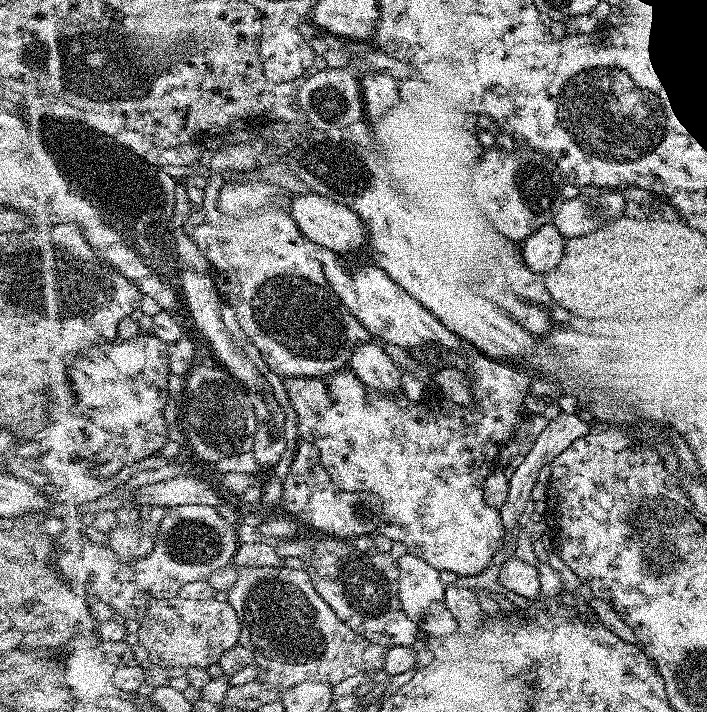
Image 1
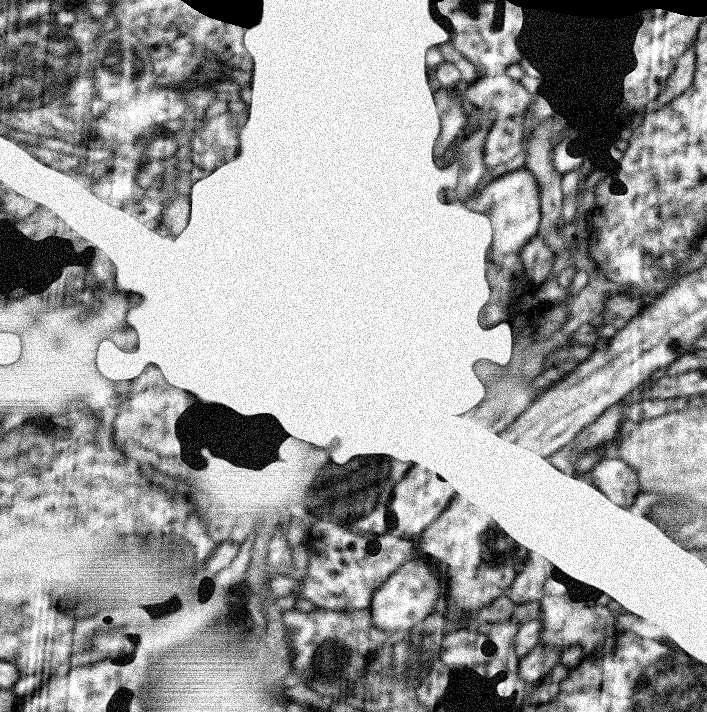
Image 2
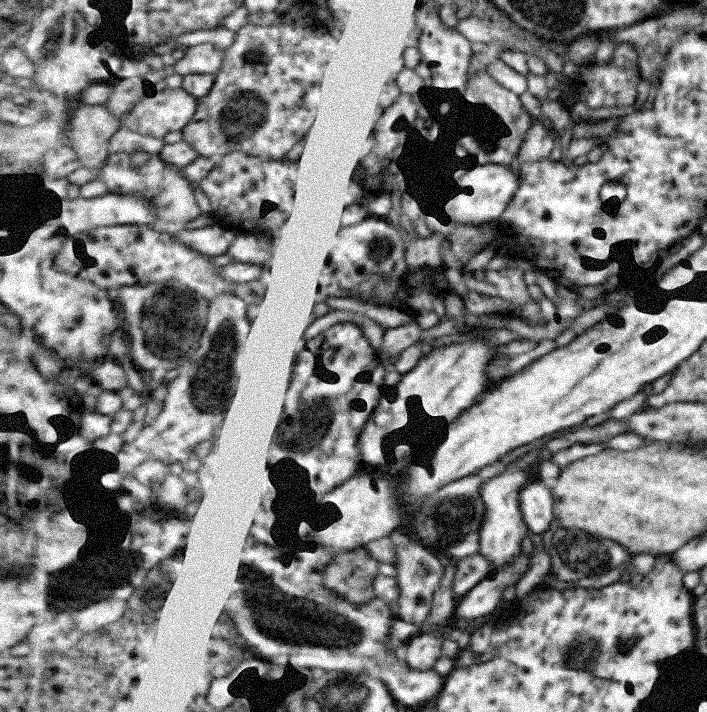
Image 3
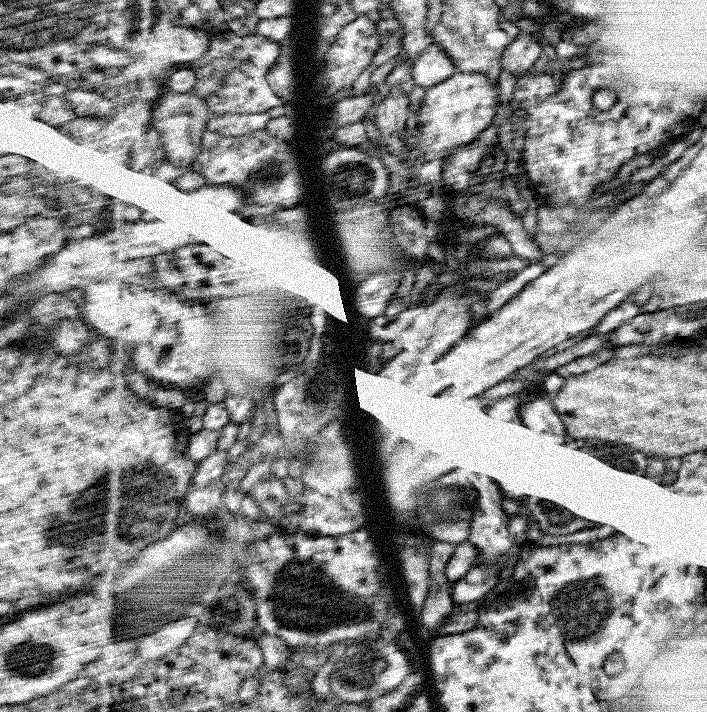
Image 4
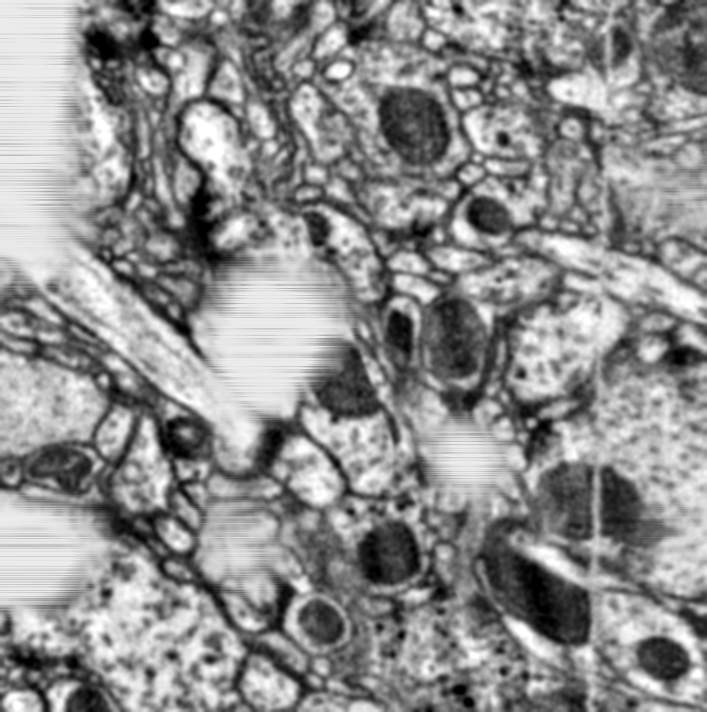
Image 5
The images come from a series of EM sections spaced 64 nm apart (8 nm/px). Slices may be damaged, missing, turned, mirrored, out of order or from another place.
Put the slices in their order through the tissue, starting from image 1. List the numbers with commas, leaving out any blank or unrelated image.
1, 2, 5, 4, 3

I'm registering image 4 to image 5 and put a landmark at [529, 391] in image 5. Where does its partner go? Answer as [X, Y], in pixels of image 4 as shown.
[193, 379]

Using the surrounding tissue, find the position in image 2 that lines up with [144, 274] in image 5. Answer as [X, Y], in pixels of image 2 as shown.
[577, 338]

